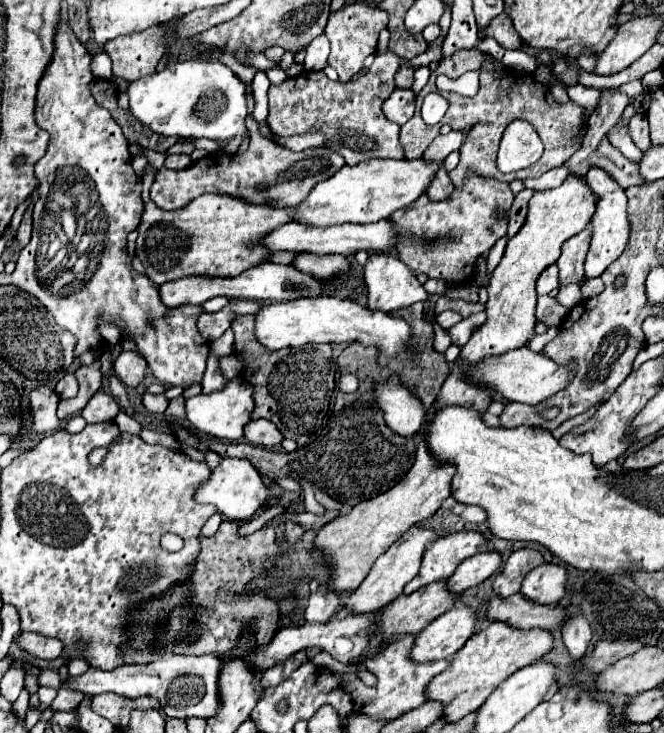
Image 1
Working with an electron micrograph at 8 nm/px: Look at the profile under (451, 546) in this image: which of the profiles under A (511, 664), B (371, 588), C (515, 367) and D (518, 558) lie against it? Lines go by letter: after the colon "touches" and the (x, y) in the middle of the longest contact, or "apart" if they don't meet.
A: apart
B: touches (421, 563)
C: apart
D: apart

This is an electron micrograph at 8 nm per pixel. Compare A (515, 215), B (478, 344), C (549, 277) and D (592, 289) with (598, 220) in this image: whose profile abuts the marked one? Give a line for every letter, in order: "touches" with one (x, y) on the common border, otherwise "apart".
A: apart
B: touches (595, 194)
C: apart
D: touches (591, 277)

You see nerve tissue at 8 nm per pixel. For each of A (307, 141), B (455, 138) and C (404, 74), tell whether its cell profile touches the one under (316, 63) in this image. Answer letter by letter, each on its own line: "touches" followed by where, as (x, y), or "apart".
A: apart
B: apart
C: apart

